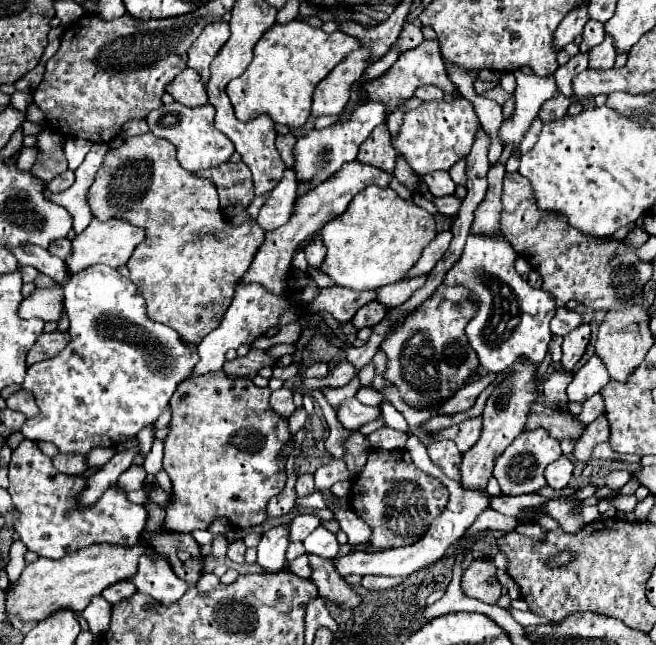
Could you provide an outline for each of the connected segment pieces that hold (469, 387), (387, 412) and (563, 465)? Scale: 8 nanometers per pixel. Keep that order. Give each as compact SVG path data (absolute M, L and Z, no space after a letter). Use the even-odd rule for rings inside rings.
M487 374L487 376L481 376L481 380L473 380L473 384L465 384L465 386L463 386L461 390L457 390L445 404L441 404L441 406L437 408L437 414L453 416L453 414L457 414L457 412L469 410L469 408L475 404L479 392L485 390L493 380L495 380L495 374Z
M383 400L383 403L381 404L381 410L381 416L383 417L387 426L405 433L409 433L409 427L406 420L392 404L386 400Z
M561 456L545 468L545 480L551 488L565 488L573 476L573 462L567 456Z

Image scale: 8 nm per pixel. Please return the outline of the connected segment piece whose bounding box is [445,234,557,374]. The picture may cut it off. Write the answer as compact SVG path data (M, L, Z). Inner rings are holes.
M469 234L469 238L467 238L467 244L465 244L465 250L463 250L463 254L461 254L461 260L449 270L449 274L447 274L447 278L445 278L445 284L465 284L471 292L473 292L473 296L475 296L475 302L477 302L477 316L473 316L473 320L467 324L467 336L469 336L469 342L471 342L471 346L473 346L473 350L479 354L479 362L481 362L481 368L485 368L487 372L501 372L501 370L505 370L509 364L513 364L513 362L519 362L519 360L525 360L525 362L531 362L533 366L541 366L543 364L543 360L545 360L545 354L547 354L547 344L549 344L549 340L551 340L551 330L549 330L549 322L551 322L551 318L555 316L555 300L553 300L553 296L551 294L547 294L545 290L535 290L535 288L531 288L529 284L527 284L527 280L523 280L517 272L515 272L515 268L513 268L513 262L515 262L515 258L517 258L517 254L515 254L515 250L513 250L513 246L509 244L509 242L505 242L503 240L503 236L473 236L473 234Z

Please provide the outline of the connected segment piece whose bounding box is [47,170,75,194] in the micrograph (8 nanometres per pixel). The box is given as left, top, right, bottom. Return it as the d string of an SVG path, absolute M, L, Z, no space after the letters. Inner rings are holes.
M67 170L67 172L63 172L63 174L59 174L59 176L55 176L49 184L47 184L47 188L49 188L49 192L63 192L63 190L67 190L71 184L73 184L73 180L75 180L75 172L71 172L71 170Z

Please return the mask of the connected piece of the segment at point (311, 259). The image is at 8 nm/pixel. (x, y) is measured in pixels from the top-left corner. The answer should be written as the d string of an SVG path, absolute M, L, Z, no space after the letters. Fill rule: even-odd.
M321 238L313 240L313 244L309 244L309 248L305 248L305 256L307 256L307 262L311 268L321 268L321 262L325 260L325 254L327 254L327 248L323 244Z

